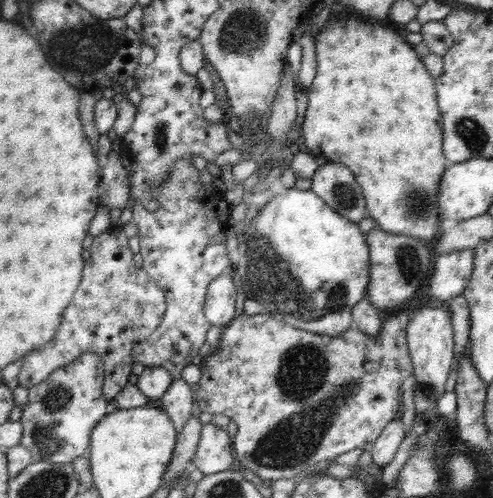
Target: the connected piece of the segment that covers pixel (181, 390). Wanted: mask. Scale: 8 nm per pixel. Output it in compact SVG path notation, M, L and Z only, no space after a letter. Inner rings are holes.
M180 377L175 379L168 393L161 400L162 408L171 415L180 433L184 431L184 427L196 412L195 398L194 388Z

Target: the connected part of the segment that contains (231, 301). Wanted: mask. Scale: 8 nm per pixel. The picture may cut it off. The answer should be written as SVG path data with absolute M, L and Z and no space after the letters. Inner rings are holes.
M221 274L212 279L211 284L208 285L204 310L208 321L220 327L228 324L236 314L236 298L238 298L238 292L236 292L234 280L228 274Z

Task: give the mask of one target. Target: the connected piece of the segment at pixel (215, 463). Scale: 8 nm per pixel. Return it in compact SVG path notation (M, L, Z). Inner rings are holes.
M212 423L203 424L200 442L193 459L193 468L198 468L205 475L234 468L232 450L228 448L232 448L232 440L226 429Z

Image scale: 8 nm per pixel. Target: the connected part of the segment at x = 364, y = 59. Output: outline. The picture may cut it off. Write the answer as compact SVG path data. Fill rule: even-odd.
M350 17L348 19L339 19L337 22L326 24L321 30L315 31L316 37L316 61L318 74L316 80L312 84L308 92L308 110L304 116L304 124L302 131L304 132L304 140L306 140L306 151L314 156L324 156L330 162L340 162L344 166L348 166L348 170L352 172L354 179L361 187L365 198L366 210L368 216L375 220L375 225L390 232L390 234L404 234L404 236L412 236L420 242L431 245L440 236L440 207L438 207L438 194L440 194L441 181L446 169L446 157L443 152L443 133L438 103L437 92L435 87L435 78L432 78L426 70L426 66L422 62L421 57L416 53L413 45L408 44L402 36L400 36L392 28L376 23L361 21L358 18Z

